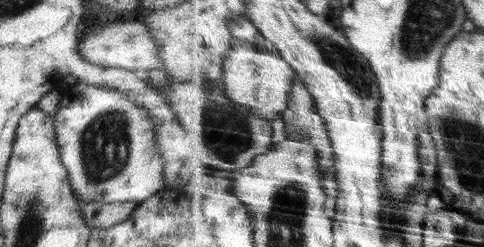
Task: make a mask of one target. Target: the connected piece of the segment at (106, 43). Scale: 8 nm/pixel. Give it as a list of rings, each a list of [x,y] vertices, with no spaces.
[[[117,20],[103,26],[95,26],[81,34],[78,50],[85,61],[100,67],[125,69],[135,73],[139,70],[165,70],[158,56],[158,45],[145,23]]]

